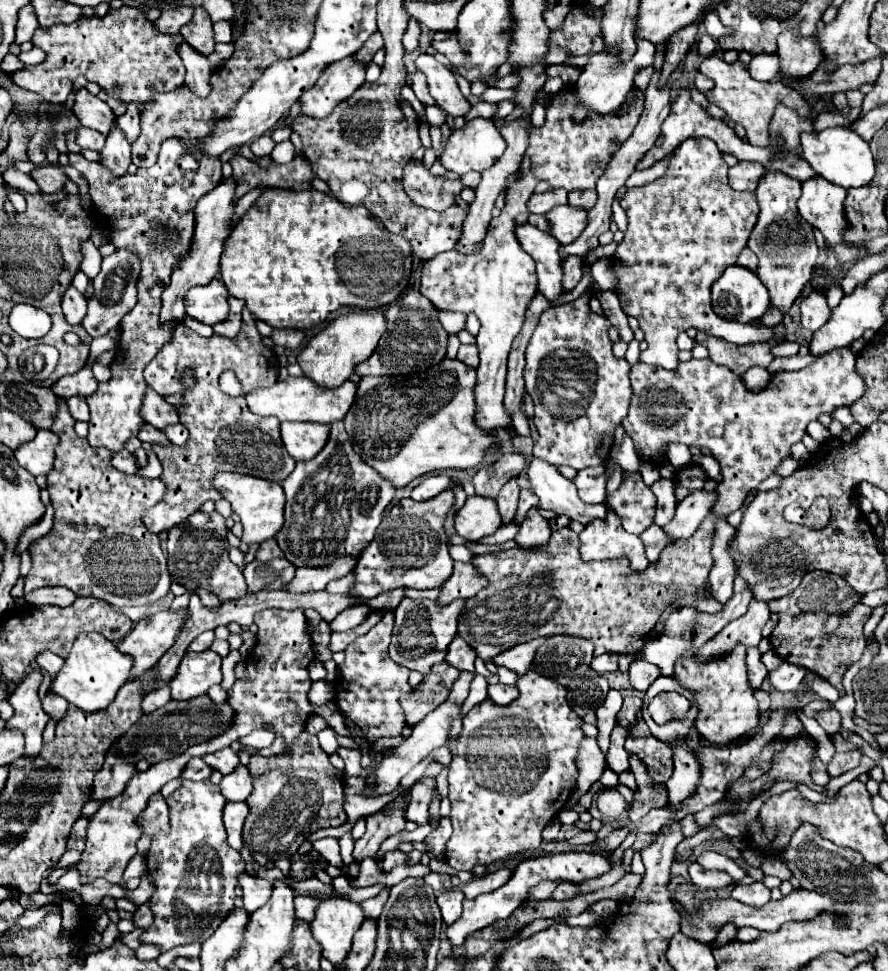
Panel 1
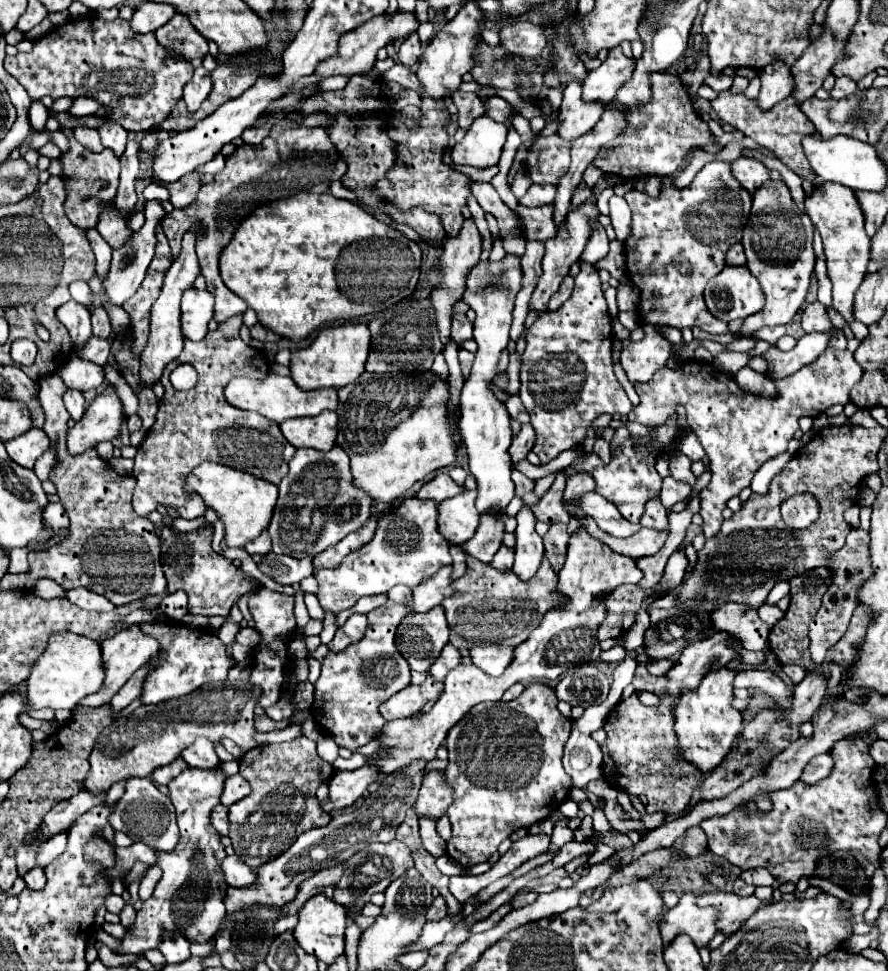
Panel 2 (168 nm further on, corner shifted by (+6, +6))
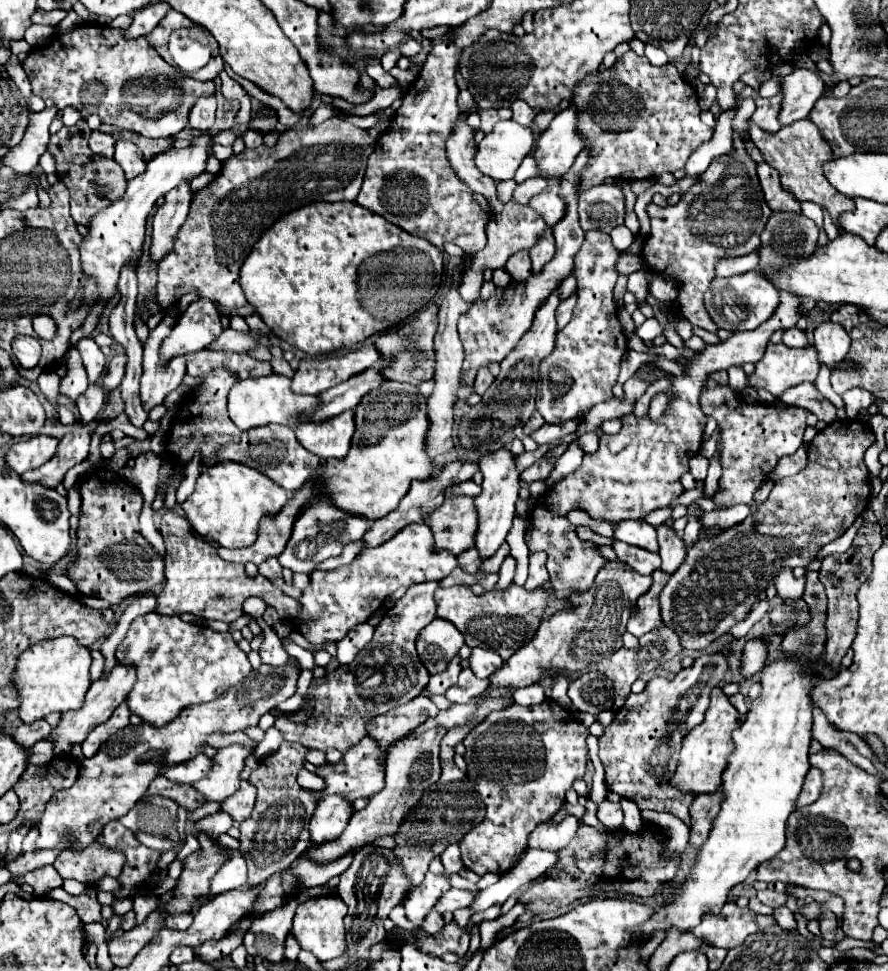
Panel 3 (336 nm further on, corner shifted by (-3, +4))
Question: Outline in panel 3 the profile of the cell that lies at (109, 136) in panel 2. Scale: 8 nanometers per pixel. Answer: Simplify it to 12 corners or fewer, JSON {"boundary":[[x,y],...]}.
{"boundary":[[118,139],[114,161],[128,181],[146,171],[144,155],[132,141]]}

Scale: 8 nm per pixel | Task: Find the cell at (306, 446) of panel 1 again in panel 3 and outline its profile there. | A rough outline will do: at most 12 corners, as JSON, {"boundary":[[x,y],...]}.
{"boundary":[[354,411],[302,423],[296,439],[320,459],[342,459],[354,435]]}

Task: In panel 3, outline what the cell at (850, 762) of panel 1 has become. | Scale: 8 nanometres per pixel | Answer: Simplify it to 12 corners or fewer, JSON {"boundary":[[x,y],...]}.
{"boundary":[[810,769],[798,807],[812,805],[822,793],[822,773]]}

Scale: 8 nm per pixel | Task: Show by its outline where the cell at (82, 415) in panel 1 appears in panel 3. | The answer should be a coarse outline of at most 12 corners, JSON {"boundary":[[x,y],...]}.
{"boundary":[[88,385],[76,405],[82,423],[98,417],[106,403],[106,389]]}

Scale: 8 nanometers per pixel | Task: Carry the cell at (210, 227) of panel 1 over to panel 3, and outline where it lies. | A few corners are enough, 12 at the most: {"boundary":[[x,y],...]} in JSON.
{"boundary":[[176,305],[144,345],[140,399],[146,413],[186,375],[184,357],[160,363],[158,349],[176,319]]}

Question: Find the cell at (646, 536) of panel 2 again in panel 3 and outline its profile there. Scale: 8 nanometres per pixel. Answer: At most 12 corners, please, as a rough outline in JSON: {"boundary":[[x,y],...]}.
{"boundary":[[616,541],[618,561],[640,575],[660,569],[660,555]]}

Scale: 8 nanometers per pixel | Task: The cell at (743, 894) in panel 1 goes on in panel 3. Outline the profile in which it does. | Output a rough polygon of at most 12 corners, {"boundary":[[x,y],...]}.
{"boundary":[[726,903],[692,933],[732,949],[774,919]]}

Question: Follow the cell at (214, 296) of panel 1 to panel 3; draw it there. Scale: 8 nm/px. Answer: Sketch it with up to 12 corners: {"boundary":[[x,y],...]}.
{"boundary":[[196,301],[160,345],[168,363],[222,333],[214,303]]}

